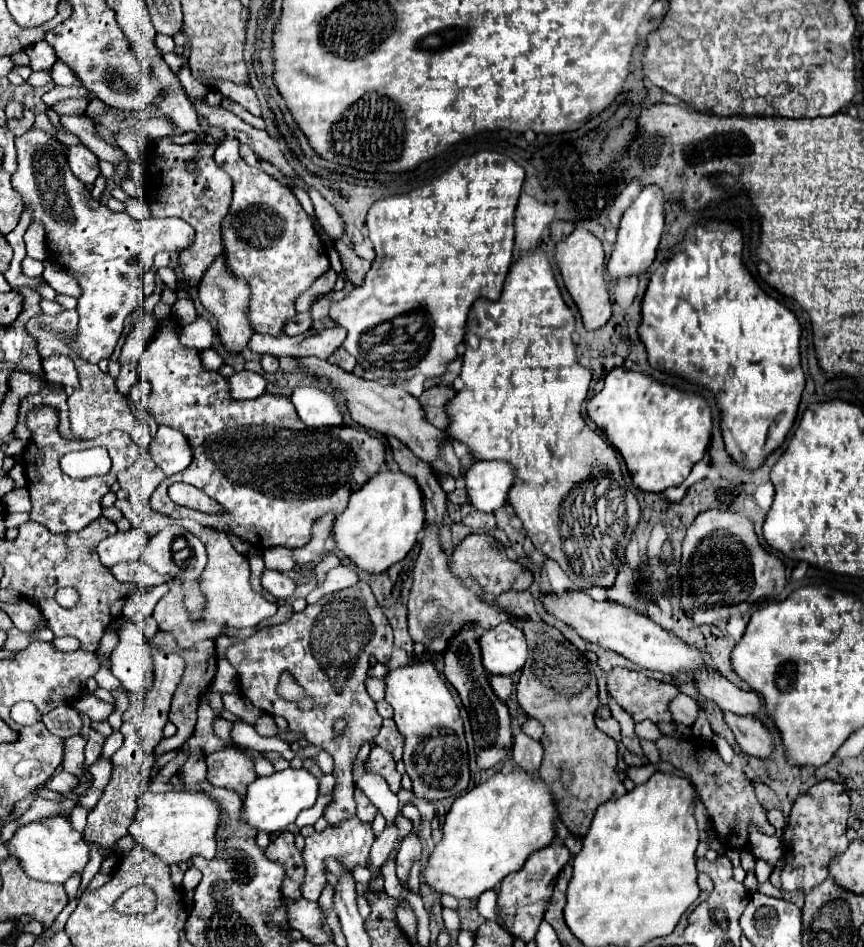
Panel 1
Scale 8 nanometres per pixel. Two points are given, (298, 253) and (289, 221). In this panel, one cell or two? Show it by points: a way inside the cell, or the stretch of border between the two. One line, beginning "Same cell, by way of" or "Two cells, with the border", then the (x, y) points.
Same cell, by way of (285, 242)

